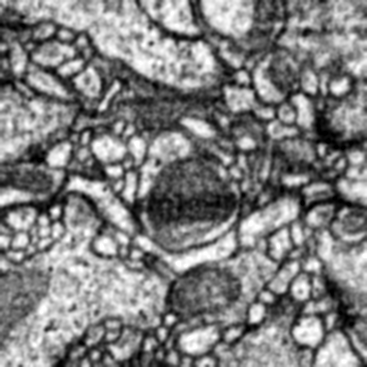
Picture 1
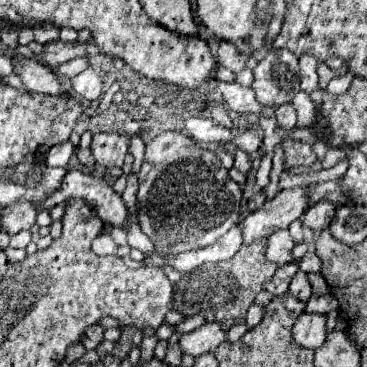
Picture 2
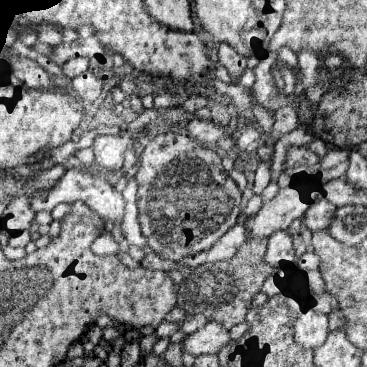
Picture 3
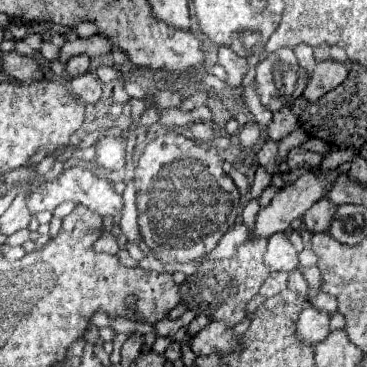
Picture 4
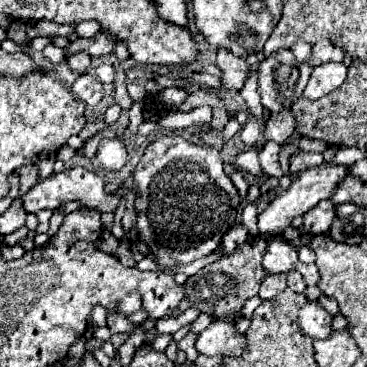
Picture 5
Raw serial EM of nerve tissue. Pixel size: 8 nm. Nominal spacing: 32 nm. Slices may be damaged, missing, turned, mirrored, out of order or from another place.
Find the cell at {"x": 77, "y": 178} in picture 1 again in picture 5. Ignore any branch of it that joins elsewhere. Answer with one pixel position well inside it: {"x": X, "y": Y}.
{"x": 77, "y": 184}

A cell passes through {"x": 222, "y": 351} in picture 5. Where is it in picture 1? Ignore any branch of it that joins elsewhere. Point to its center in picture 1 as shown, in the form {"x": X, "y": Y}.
{"x": 198, "y": 342}

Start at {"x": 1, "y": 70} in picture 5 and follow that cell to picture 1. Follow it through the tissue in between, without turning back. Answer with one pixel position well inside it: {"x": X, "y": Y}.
{"x": 46, "y": 83}

